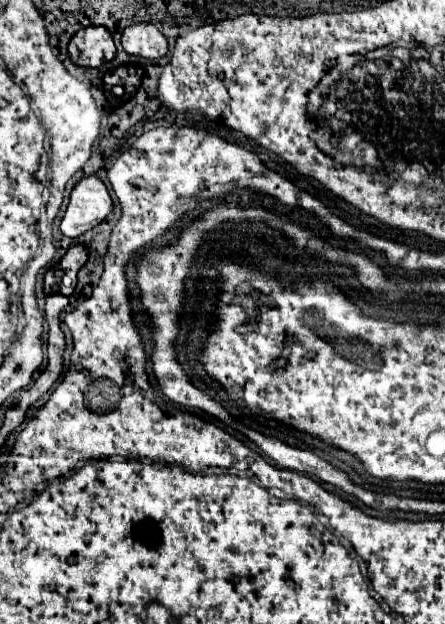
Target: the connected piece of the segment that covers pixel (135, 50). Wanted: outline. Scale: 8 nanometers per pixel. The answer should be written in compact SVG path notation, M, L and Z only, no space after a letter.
M134 24L122 32L122 48L130 56L144 56L150 60L162 58L168 52L166 38L152 24Z

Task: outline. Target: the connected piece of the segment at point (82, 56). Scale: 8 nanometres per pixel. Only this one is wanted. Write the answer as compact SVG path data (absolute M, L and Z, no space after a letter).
M90 26L80 30L68 44L68 56L76 66L98 68L110 62L116 54L112 34L104 26Z

